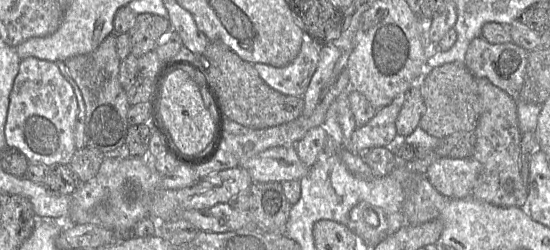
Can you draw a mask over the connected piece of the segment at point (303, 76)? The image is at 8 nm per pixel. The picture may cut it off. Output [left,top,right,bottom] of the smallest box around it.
[256,37,320,96]

